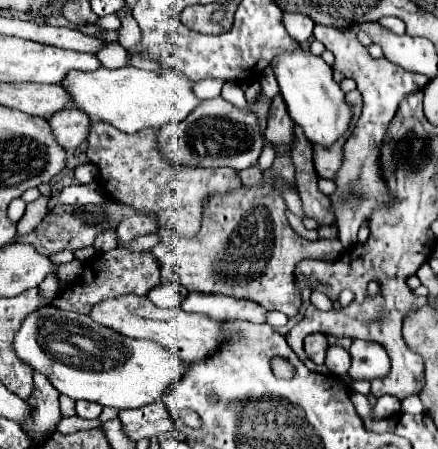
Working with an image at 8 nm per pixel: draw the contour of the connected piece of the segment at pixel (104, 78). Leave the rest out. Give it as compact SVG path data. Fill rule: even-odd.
M137 67L105 69L95 71L69 71L63 79L63 87L73 99L73 105L87 113L91 121L105 121L123 133L137 133L145 127L159 129L165 123L183 121L197 105L199 99L193 95L193 83L185 81L181 73L171 71L143 71Z

